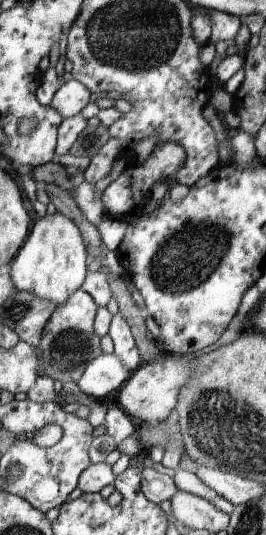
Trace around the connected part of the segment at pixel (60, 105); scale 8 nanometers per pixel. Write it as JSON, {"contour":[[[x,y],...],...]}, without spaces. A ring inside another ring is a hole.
{"contour":[[[74,78],[62,84],[50,107],[63,119],[74,117],[89,104],[91,93]]]}

